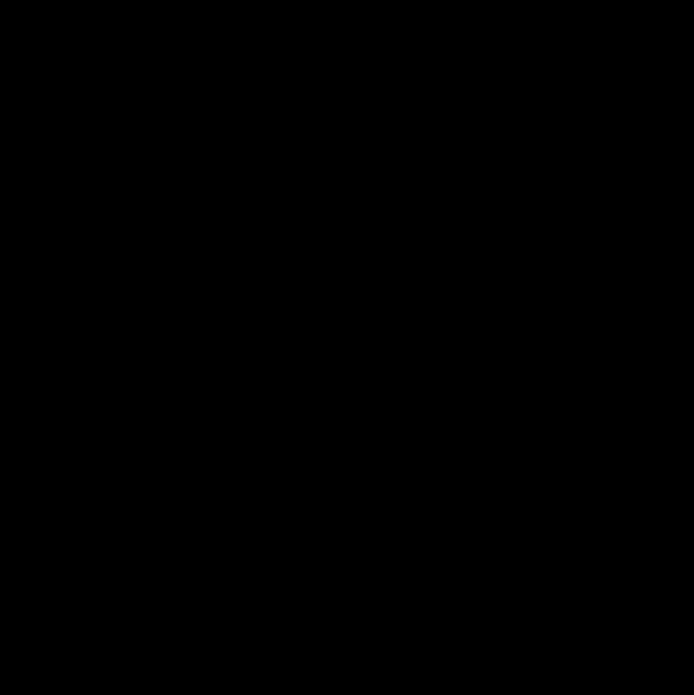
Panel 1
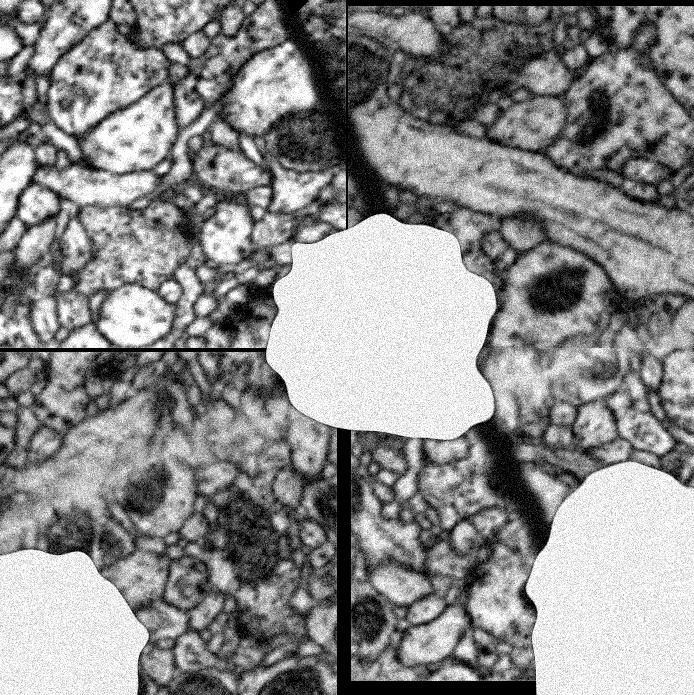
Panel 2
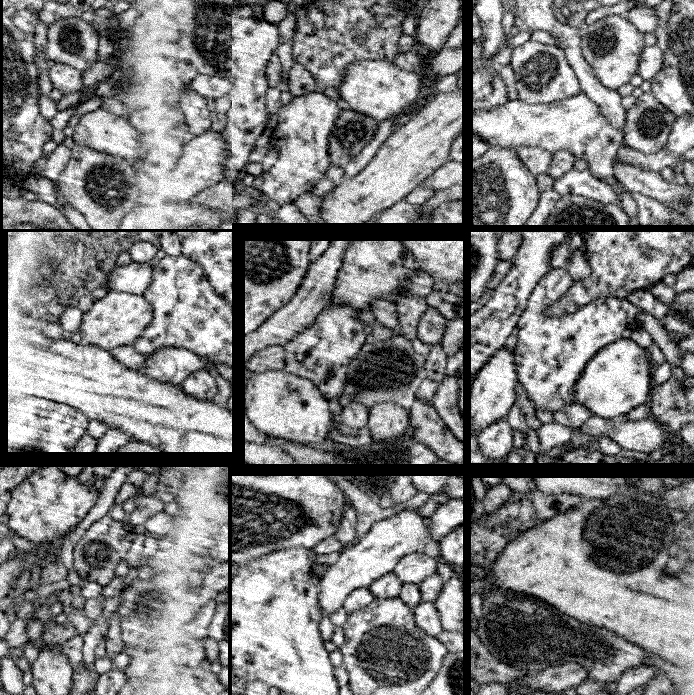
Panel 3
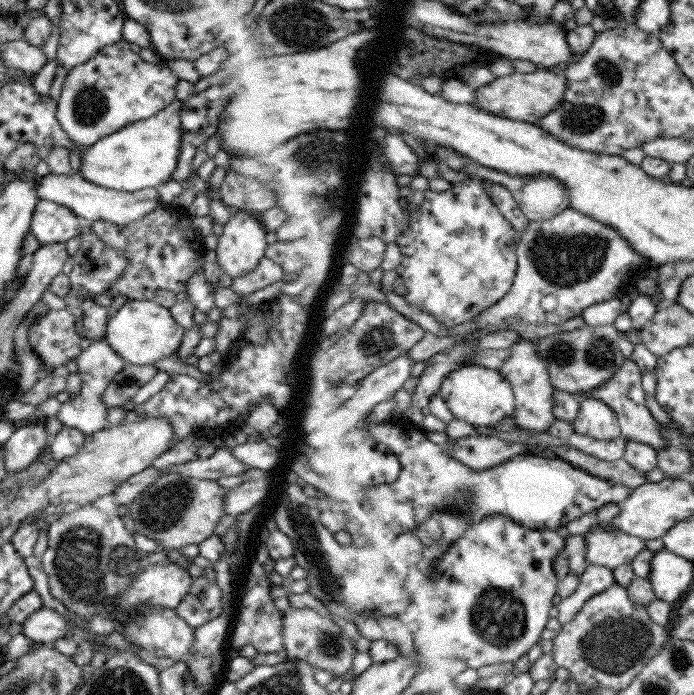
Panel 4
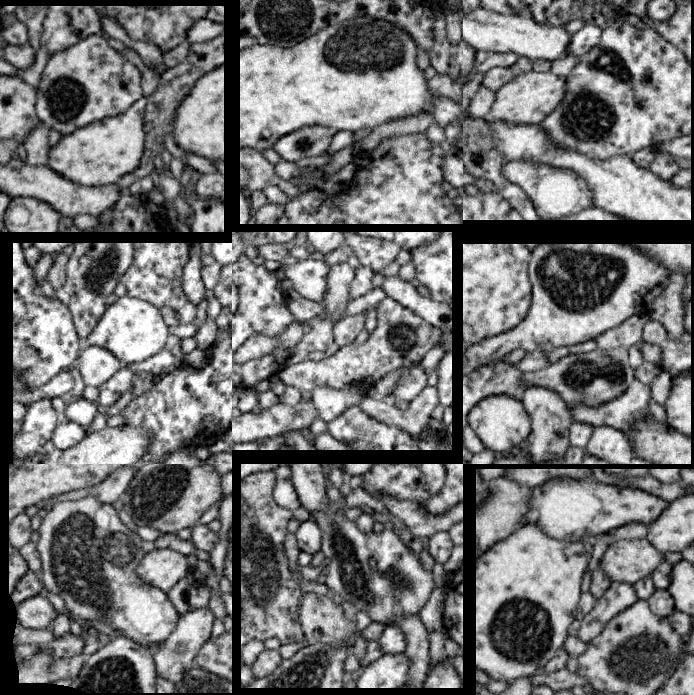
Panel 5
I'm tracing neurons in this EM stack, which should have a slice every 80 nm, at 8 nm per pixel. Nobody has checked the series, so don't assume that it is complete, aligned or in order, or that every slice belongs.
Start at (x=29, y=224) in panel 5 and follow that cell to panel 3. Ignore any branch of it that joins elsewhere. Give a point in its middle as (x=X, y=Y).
(x=495, y=440)

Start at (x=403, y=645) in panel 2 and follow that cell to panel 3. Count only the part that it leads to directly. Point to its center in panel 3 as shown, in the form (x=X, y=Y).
(x=202, y=164)

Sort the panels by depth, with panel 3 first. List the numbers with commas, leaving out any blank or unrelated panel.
3, 2, 4, 5

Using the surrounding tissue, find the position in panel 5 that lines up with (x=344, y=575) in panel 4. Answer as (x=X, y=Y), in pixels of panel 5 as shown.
(x=364, y=563)

